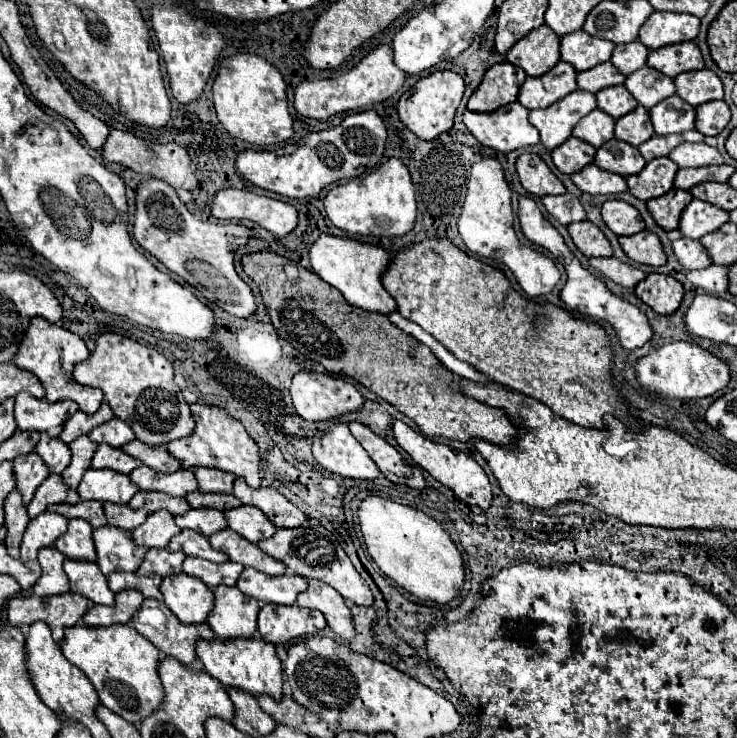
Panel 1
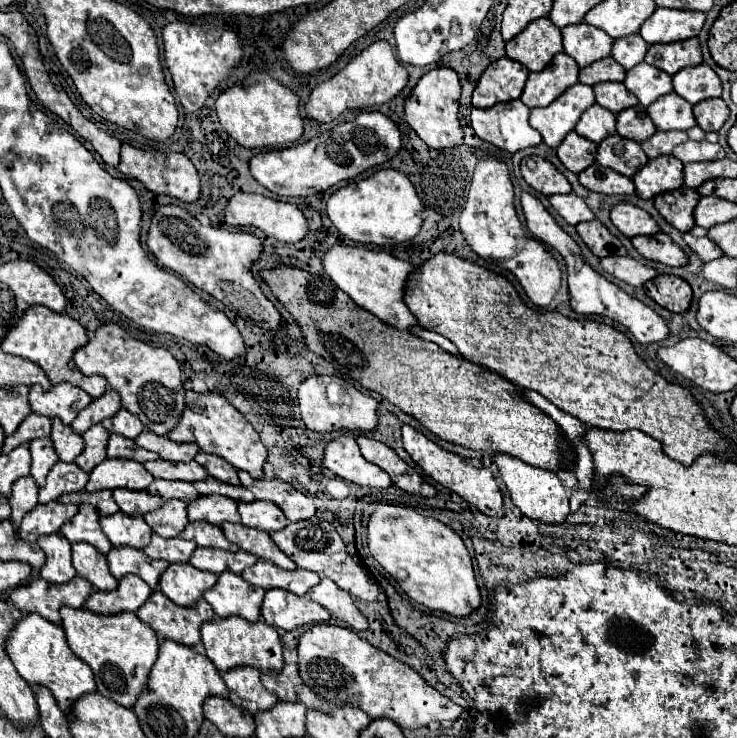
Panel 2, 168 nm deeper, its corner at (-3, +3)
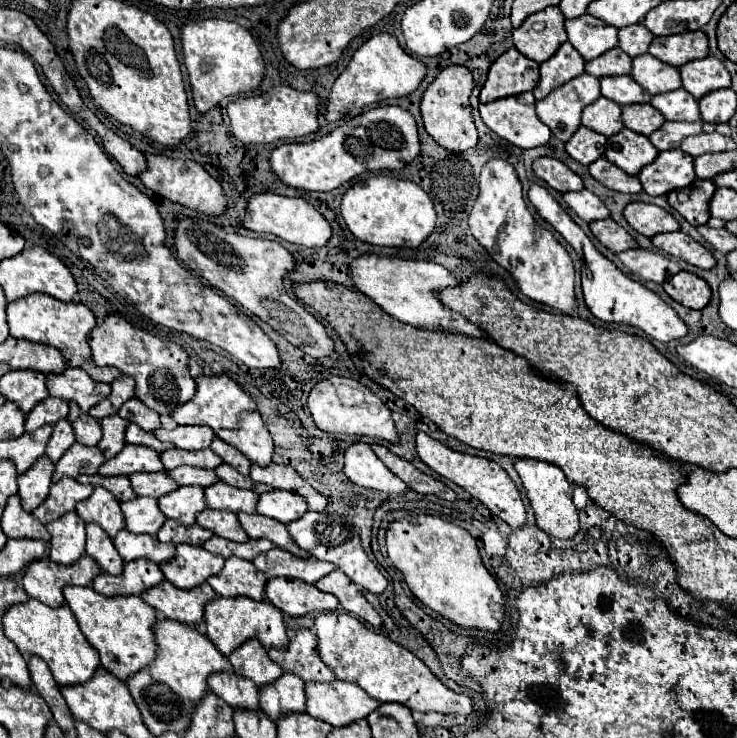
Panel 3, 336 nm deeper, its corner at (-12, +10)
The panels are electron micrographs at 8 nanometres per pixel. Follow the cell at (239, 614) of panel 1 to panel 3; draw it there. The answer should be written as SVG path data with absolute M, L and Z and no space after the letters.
M240 557L226 559L224 569L216 577L208 577L208 585L220 597L250 597L254 601L264 599L266 581L262 571Z

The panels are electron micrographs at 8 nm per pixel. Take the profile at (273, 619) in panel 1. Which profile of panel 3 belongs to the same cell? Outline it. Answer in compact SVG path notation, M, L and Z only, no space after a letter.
M286 577L268 581L266 599L290 617L302 617L310 611L334 611L338 607L334 595L322 593L314 585L304 585L304 581L292 581Z

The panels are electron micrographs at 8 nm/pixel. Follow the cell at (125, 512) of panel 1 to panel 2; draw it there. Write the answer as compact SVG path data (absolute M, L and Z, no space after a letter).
M119 488L119 490L113 490L113 498L119 504L121 512L131 514L131 516L133 514L147 514L147 512L153 512L163 506L163 500L159 496L151 496L145 490L129 492L127 488Z

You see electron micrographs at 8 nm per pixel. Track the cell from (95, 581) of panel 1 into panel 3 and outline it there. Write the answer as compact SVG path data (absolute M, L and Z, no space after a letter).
M94 523L86 525L86 553L100 565L104 573L120 575L124 569L124 561L118 555L112 539Z

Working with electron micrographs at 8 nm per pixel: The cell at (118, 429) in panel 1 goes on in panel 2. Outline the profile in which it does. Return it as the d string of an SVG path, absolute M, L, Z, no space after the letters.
M121 408L113 418L107 418L107 420L103 420L101 422L109 432L113 432L113 434L121 434L121 436L125 436L125 438L137 438L143 430L145 430L145 426L141 424L141 420L137 418L137 416L133 416L131 412L127 412L125 408Z

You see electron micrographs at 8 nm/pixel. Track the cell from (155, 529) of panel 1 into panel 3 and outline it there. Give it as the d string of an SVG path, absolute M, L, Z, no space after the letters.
M178 487L176 491L158 499L160 511L182 525L194 525L196 513L200 513L204 503L204 489L202 487Z

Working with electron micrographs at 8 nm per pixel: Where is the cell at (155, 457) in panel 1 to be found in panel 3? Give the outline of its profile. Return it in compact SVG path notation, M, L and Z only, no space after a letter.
M194 425L194 427L176 427L172 431L168 429L156 429L154 431L156 439L160 441L170 441L174 443L178 449L186 449L186 451L198 451L204 447L210 447L212 439L214 439L214 431L206 425Z

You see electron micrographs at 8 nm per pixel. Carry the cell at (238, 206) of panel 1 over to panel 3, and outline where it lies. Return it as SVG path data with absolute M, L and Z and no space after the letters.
M256 193L248 199L244 227L256 233L272 233L284 241L304 247L322 247L332 235L330 223L308 201L300 197L282 197L276 193Z

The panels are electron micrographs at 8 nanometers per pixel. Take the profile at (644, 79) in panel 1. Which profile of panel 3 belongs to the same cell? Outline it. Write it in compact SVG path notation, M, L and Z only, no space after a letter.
M644 53L634 59L630 75L650 95L658 95L658 93L666 93L666 91L674 91L674 89L682 87L678 69L668 63L662 63L660 59L652 57L650 53Z

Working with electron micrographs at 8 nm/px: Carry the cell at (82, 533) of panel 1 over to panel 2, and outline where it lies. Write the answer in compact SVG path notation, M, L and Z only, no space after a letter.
M79 504L79 512L63 524L61 532L69 542L89 542L103 554L111 550L111 542L99 526L99 512L95 512L91 504Z

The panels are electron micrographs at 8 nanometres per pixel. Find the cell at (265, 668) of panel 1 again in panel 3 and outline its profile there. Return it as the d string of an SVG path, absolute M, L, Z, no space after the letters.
M216 597L214 601L206 605L204 621L208 625L208 639L226 657L232 651L236 651L242 643L246 643L248 639L258 639L262 647L266 649L272 649L272 647L286 649L288 647L288 635L286 635L282 611L266 601L248 601L248 597L236 597L236 599Z

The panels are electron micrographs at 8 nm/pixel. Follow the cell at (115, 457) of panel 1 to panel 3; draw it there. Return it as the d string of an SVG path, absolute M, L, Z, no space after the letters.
M130 423L128 429L126 429L126 443L144 445L144 447L150 447L150 449L154 449L154 451L158 451L158 453L174 447L172 443L162 443L162 441L158 441L152 433L148 433L148 431L140 429L138 425L132 425L132 423Z

